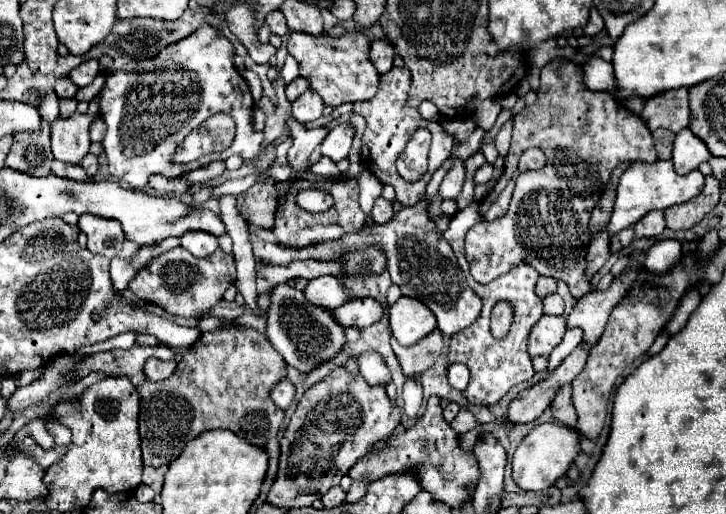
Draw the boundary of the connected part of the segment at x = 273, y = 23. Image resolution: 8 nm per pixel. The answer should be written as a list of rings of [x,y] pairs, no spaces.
[[[271,11],[271,13],[267,13],[267,15],[265,15],[265,23],[269,25],[271,33],[275,33],[275,35],[279,35],[279,37],[283,37],[283,35],[287,33],[285,17],[283,17],[281,11]]]

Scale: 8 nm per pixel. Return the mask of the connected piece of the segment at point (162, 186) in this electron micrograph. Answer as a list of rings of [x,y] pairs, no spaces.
[[[151,175],[149,187],[157,193],[185,193],[189,189],[185,179],[167,179],[163,175]]]

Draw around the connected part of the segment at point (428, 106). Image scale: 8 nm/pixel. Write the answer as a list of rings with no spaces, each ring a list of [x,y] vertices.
[[[423,101],[419,105],[419,113],[421,113],[423,119],[429,119],[429,121],[437,121],[439,119],[439,109],[431,101]]]

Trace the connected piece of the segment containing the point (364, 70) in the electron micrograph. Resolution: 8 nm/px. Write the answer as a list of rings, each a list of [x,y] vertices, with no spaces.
[[[353,29],[351,33],[333,39],[329,35],[307,35],[291,33],[287,41],[287,51],[301,63],[301,75],[311,81],[311,87],[321,95],[327,105],[355,103],[361,99],[371,99],[379,87],[379,73],[369,61],[371,41],[363,31]]]

